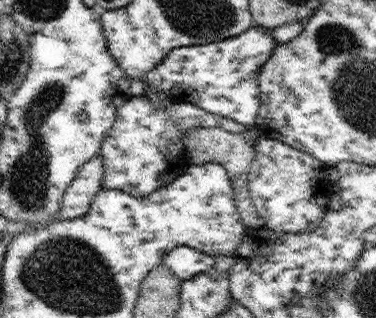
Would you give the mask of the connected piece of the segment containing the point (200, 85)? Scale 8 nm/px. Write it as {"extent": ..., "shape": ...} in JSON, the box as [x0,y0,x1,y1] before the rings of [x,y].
{"extent":[144,25,277,128],"shape":[[[260,25],[251,26],[242,34],[207,45],[180,46],[172,49],[156,68],[144,76],[146,92],[164,91],[178,103],[188,103],[225,116],[247,128],[254,126],[261,105],[258,74],[277,42],[272,30]]]}

